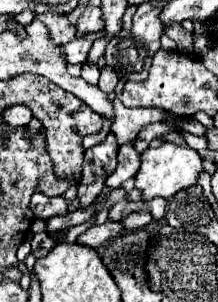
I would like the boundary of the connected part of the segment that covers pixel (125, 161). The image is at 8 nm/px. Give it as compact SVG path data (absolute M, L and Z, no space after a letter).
M124 144L118 150L118 168L110 174L110 178L105 181L104 188L99 196L104 195L110 188L118 188L122 184L120 178L132 178L140 166L140 154L134 150L132 144Z

